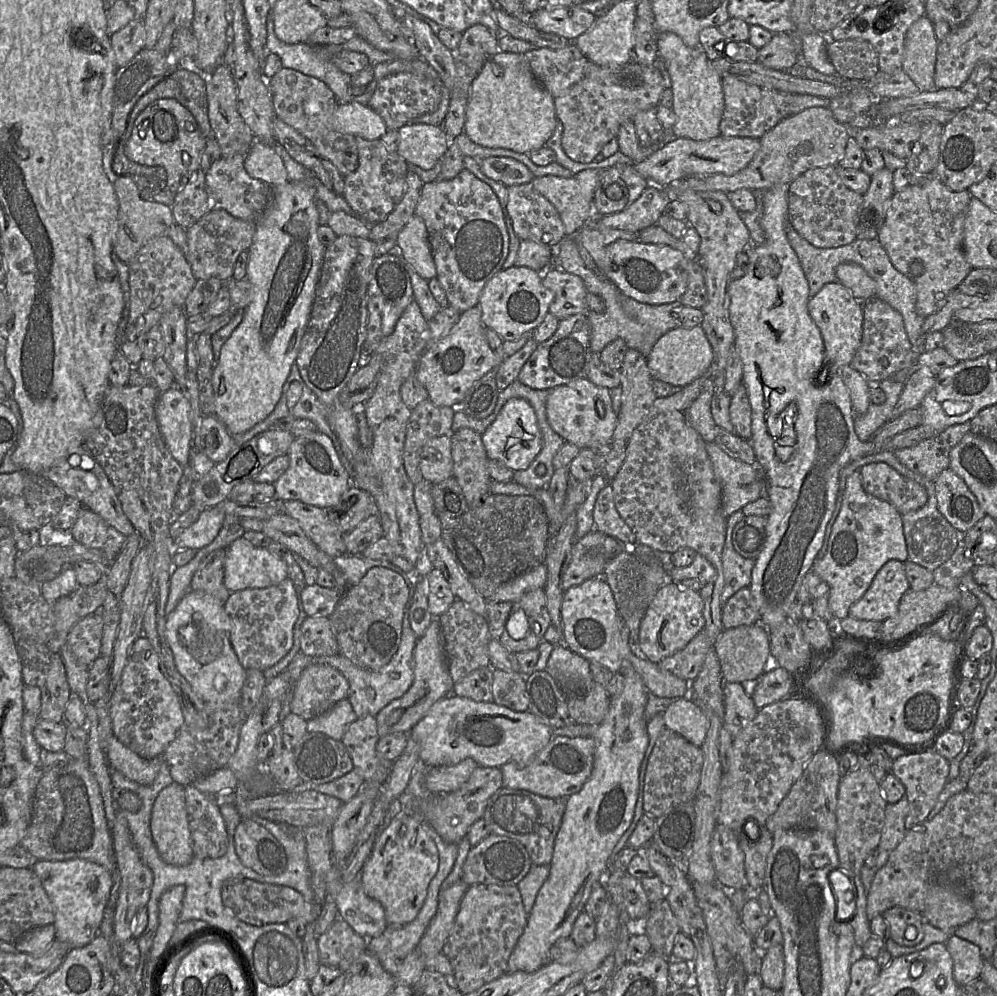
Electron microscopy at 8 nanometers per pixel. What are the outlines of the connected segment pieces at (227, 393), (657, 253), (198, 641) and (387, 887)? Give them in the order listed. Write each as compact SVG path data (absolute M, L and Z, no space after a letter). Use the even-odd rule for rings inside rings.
M289 180L272 187L271 203L256 221L255 234L248 249L247 278L252 284L253 297L244 310L242 322L222 346L219 359L212 369L215 417L231 434L243 433L263 421L280 400L309 321L326 249L318 237L320 224L314 185Z
M619 240L605 253L605 277L625 295L641 302L660 305L680 301L687 289L688 257L668 245Z
M190 590L167 617L166 639L176 667L211 711L239 701L247 677L231 644L231 621L223 604Z
M406 813L398 814L377 838L372 852L360 872L359 881L364 892L381 904L388 926L404 925L416 918L427 896L429 883L439 867L437 847L428 834L427 827L422 823L423 820L423 818L412 817Z

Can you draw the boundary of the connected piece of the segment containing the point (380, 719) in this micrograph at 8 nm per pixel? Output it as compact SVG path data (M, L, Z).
M433 618L423 636L416 643L413 654L413 672L414 681L410 689L400 698L391 701L375 716L379 737L395 732L409 734L437 701L453 692L454 681L449 674L441 626L437 618Z

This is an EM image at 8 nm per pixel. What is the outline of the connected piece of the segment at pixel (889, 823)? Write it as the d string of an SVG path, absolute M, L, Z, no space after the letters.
M906 795L896 803L887 803L882 835L876 848L878 857L874 869L878 870L886 864L891 852L905 837L907 832L905 828L905 818L908 813L909 803Z

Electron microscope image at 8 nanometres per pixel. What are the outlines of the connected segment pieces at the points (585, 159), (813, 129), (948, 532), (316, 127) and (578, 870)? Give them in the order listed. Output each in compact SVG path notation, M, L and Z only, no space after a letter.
M634 60L622 66L602 67L588 61L587 73L569 92L555 98L557 120L563 123L562 147L576 162L590 163L602 148L617 137L621 125L637 113L659 105L665 90L661 70Z
M812 107L788 116L760 139L760 149L750 164L733 175L715 174L693 176L674 181L663 187L672 200L687 190L722 191L729 193L739 189L768 190L776 185L789 185L806 171L814 168L837 166L843 158L852 131L838 122L829 107Z
M881 449L873 454L864 456L856 461L852 461L849 465L847 465L841 470L837 500L832 517L826 526L824 540L823 540L822 548L820 550L820 556L823 556L827 550L829 537L832 532L832 527L840 512L840 508L842 505L847 478L854 471L859 470L862 466L875 462L882 462L888 464L904 477L919 483L926 489L928 494L927 503L919 510L902 515L902 520L903 520L905 541L908 551L908 561L923 566L924 568L933 572L935 569L937 569L939 566L941 566L943 563L945 563L951 558L951 556L953 555L954 551L956 550L961 540L961 535L963 535L964 533L961 533L955 528L953 528L951 524L946 520L946 518L939 512L937 507L934 481L930 481L924 478L923 476L919 475L918 473L908 469L895 456L894 451L890 449Z
M286 67L267 80L276 117L303 135L320 155L336 166L343 177L354 172L358 166L355 136L330 127L330 117L339 103L333 91L321 80Z
M624 662L620 673L624 677L624 688L619 695L610 698L607 716L592 736L596 744L592 773L582 789L566 800L565 812L549 864L549 876L527 915L527 924L508 959L506 973L532 973L548 963L549 949L557 940L570 936L575 920L583 911L592 889L597 884L602 884L612 850L631 823L638 795L639 769L649 744L648 721L644 717L649 691L630 662Z

